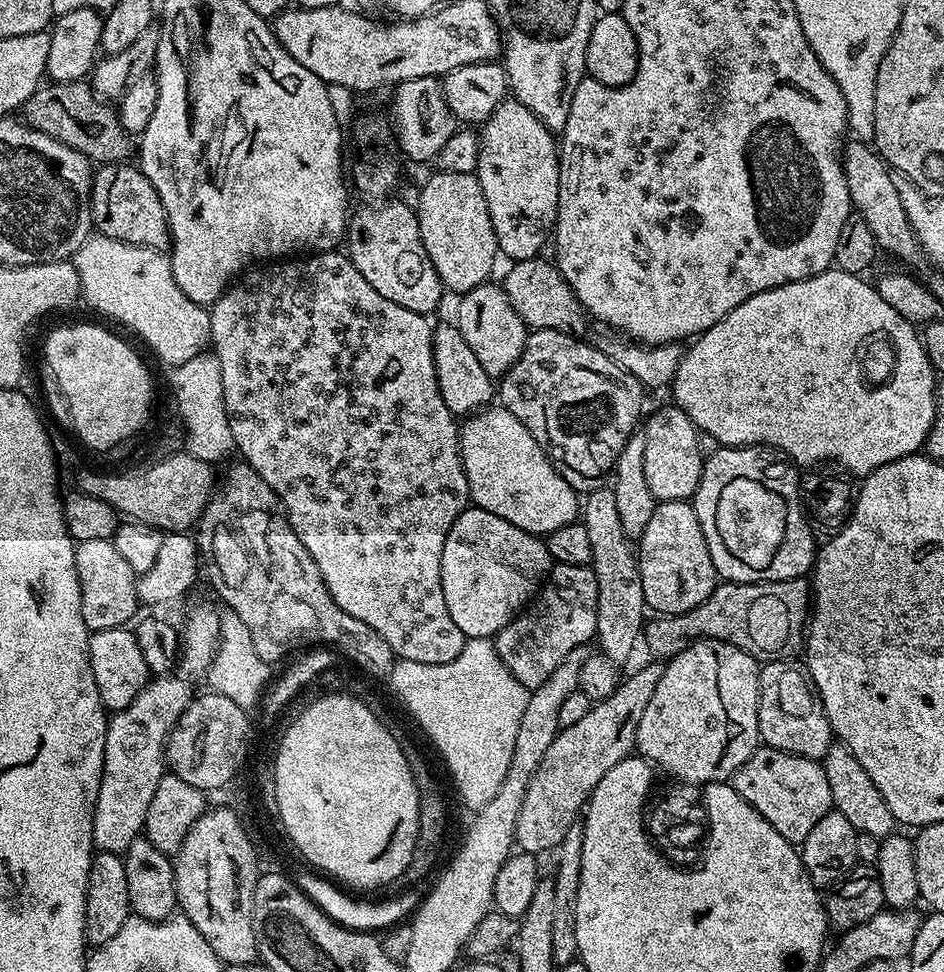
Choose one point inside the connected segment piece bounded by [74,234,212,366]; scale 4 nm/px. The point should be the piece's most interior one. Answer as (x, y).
(134, 285)

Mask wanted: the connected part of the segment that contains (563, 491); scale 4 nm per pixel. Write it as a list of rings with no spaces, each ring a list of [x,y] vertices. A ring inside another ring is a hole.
[[[502,406],[481,408],[472,413],[459,425],[460,429],[460,461],[464,463],[464,473],[468,483],[468,495],[471,503],[482,510],[490,510],[490,514],[498,514],[498,518],[506,518],[506,522],[514,522],[522,530],[541,538],[567,524],[577,523],[582,512],[582,500],[576,489],[558,474],[555,463],[550,459],[542,445],[538,443]]]

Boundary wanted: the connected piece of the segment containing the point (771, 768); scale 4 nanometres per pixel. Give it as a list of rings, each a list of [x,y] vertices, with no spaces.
[[[757,747],[755,754],[733,774],[730,783],[741,798],[750,802],[750,806],[786,838],[786,842],[797,846],[803,845],[806,834],[814,830],[814,825],[827,812],[833,811],[830,782],[826,782],[823,763],[777,748]]]

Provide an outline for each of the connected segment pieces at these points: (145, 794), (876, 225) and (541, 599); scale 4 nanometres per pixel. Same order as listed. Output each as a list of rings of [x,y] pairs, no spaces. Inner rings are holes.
[[[200,604],[188,612],[184,620],[184,632],[179,637],[177,674],[160,674],[149,679],[148,685],[134,698],[130,706],[115,713],[108,721],[104,765],[98,786],[98,802],[94,806],[92,843],[101,852],[123,854],[141,835],[146,822],[146,810],[150,810],[150,798],[158,790],[158,782],[166,775],[164,745],[180,715],[194,698],[192,679],[203,677],[212,664],[220,641],[220,612],[208,604]]]
[[[855,138],[849,139],[849,141],[849,144],[847,141],[842,148],[842,163],[846,176],[846,186],[850,190],[853,209],[862,218],[866,218],[866,226],[870,226],[871,232],[874,233],[877,249],[881,253],[889,252],[894,259],[901,260],[904,264],[925,263],[924,249],[921,248],[916,237],[916,232],[910,226],[910,218],[902,206],[902,198],[894,186],[893,173],[890,171],[888,165],[884,163],[884,159],[880,157],[880,153],[876,151],[875,147],[869,146],[865,141]]]
[[[553,563],[552,571],[548,573],[548,579],[544,581],[534,599],[525,607],[516,619],[510,621],[501,632],[496,633],[494,643],[498,658],[522,682],[522,686],[529,690],[538,688],[562,666],[566,654],[575,648],[583,648],[596,635],[596,607],[598,606],[598,582],[596,576],[588,566],[566,566]]]

